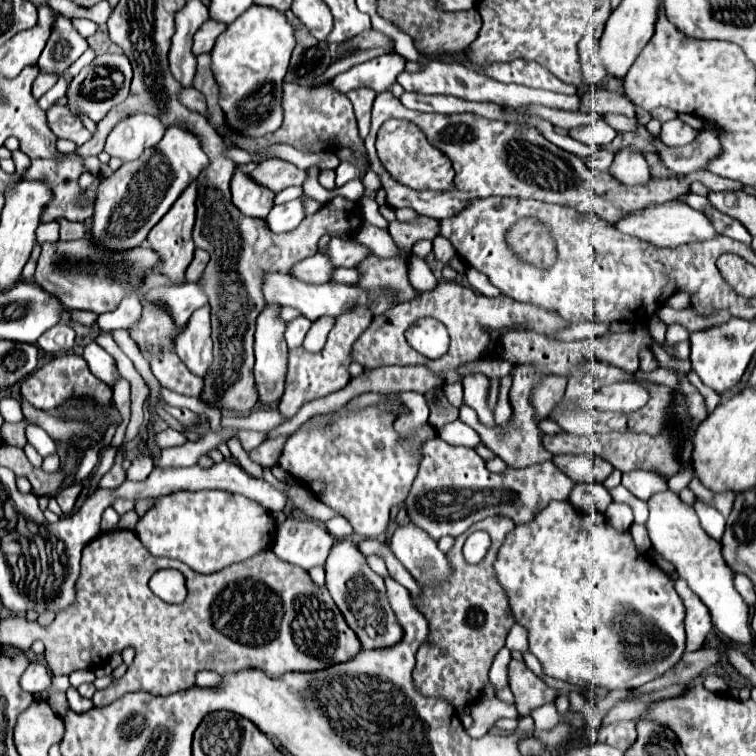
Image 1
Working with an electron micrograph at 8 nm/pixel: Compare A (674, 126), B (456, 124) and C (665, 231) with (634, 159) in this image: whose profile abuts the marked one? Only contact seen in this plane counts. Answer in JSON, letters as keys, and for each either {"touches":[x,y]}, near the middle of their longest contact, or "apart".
{"A":"apart","B":{"touches":[625,183]},"C":"apart"}

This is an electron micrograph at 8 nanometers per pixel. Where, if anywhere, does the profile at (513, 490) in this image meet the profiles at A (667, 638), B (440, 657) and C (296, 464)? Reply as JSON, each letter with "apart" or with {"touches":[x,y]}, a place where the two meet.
{"A":{"touches":[541,511]},"B":{"touches":[487,517]},"C":{"touches":[417,467]}}

